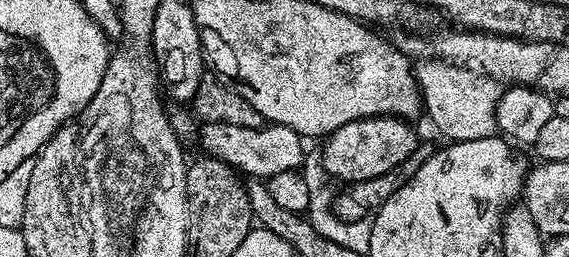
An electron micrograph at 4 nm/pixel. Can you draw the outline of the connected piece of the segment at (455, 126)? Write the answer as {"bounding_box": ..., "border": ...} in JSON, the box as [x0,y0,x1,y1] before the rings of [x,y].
{"bounding_box":[415,58,502,141],"border":[[[432,58],[422,59],[415,71],[417,84],[421,87],[424,115],[429,115],[430,122],[446,136],[446,141],[474,140],[498,135],[497,100],[502,93],[498,81],[490,80],[472,68],[460,68],[458,64]]]}

